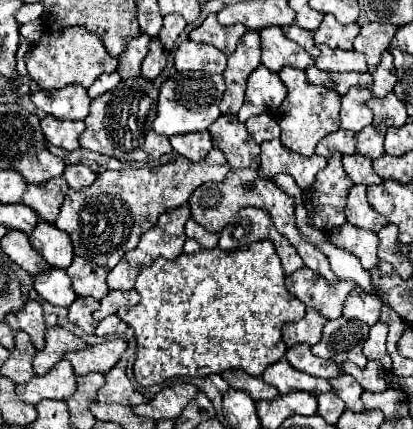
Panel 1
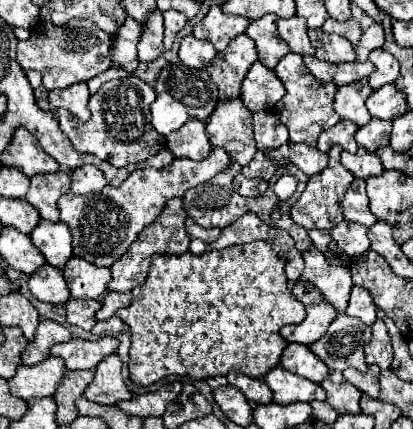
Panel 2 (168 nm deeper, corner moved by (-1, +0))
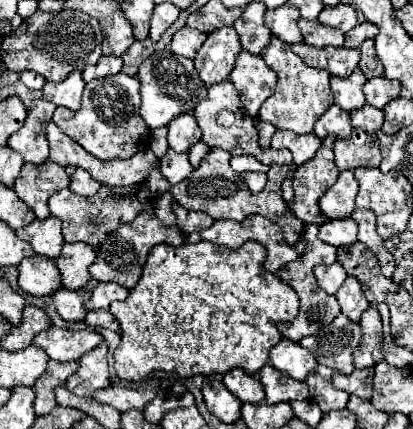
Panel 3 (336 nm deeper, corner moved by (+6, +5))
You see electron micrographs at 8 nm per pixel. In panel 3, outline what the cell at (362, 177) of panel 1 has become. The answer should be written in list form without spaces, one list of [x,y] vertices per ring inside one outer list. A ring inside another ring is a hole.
[[[353,130],[349,140],[335,142],[335,164],[339,170],[355,170],[359,166],[377,168],[381,162],[381,152],[375,134]]]

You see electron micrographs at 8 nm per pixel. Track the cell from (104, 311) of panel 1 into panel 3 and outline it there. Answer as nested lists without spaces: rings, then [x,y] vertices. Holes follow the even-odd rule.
[[[101,282],[93,288],[91,300],[87,302],[87,310],[99,310],[99,308],[109,308],[111,302],[115,300],[125,300],[129,296],[129,290],[115,284],[115,282]]]

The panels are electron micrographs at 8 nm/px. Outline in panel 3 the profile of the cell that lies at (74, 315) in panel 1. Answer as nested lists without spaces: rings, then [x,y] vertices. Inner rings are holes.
[[[59,288],[53,294],[53,304],[59,312],[59,316],[65,322],[81,322],[87,314],[85,302],[89,300],[89,292],[85,290],[67,290],[67,288]]]

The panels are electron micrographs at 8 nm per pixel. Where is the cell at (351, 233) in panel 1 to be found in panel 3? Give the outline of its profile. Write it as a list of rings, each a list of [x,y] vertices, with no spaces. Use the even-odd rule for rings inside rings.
[[[351,218],[327,220],[319,228],[319,238],[331,246],[349,246],[357,242],[357,222]]]

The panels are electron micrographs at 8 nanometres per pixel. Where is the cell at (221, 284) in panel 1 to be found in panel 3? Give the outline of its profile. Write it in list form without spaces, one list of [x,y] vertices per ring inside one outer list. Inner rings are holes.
[[[201,240],[199,244],[183,244],[179,248],[175,246],[169,246],[169,244],[159,244],[159,246],[153,246],[149,256],[147,256],[147,262],[143,266],[143,276],[139,278],[137,286],[133,290],[129,290],[129,298],[123,300],[123,302],[113,302],[111,304],[111,314],[117,318],[119,326],[121,326],[121,342],[113,354],[115,358],[115,372],[121,380],[129,380],[129,382],[139,382],[143,380],[147,374],[155,372],[155,370],[167,370],[167,372],[177,372],[181,378],[191,378],[195,374],[203,374],[203,376],[209,376],[209,374],[225,374],[229,372],[231,368],[243,368],[245,372],[249,374],[255,374],[259,372],[267,360],[269,360],[269,350],[281,340],[281,334],[277,332],[277,324],[279,322],[287,322],[287,320],[293,320],[299,312],[299,298],[297,294],[293,292],[293,288],[289,288],[283,280],[279,280],[277,276],[265,272],[263,268],[263,262],[265,262],[265,246],[263,244],[257,244],[253,240],[245,242],[239,250],[231,250],[231,248],[221,248],[213,242],[205,242]]]

